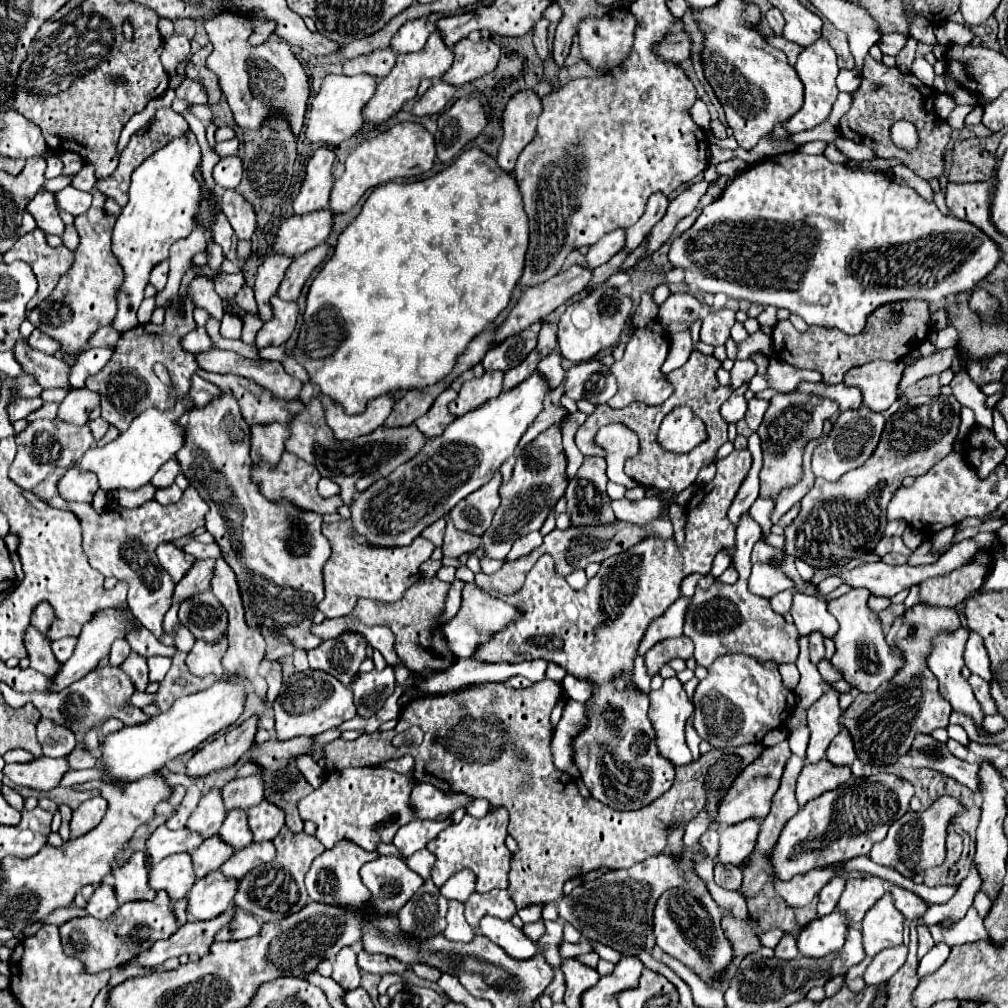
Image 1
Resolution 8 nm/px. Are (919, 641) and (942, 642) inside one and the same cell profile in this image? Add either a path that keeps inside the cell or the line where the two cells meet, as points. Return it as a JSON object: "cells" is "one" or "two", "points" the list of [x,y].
{"cells":"two","points":[[939,682],[934,673],[927,669],[926,664],[927,653],[930,653],[931,650],[931,639],[938,632],[951,632],[957,630],[961,625]]}

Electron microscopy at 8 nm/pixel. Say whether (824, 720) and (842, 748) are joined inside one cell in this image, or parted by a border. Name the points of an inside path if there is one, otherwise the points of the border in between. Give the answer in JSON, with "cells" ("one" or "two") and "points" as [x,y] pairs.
{"cells":"two","points":[[825,759],[826,750],[828,749],[828,746],[830,746],[830,742],[832,742],[832,740],[840,733],[840,730],[842,730],[843,727]]}

